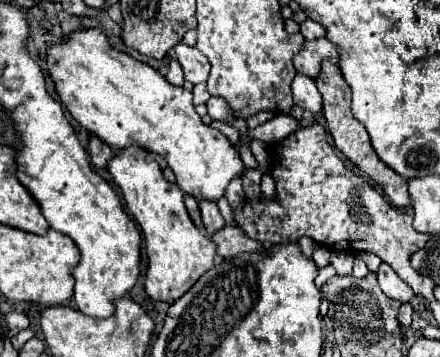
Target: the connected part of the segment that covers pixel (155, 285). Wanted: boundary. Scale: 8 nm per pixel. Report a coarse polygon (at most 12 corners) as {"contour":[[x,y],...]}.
{"contour":[[149,152],[107,170],[147,248],[145,292],[177,300],[215,266],[179,186]]}

